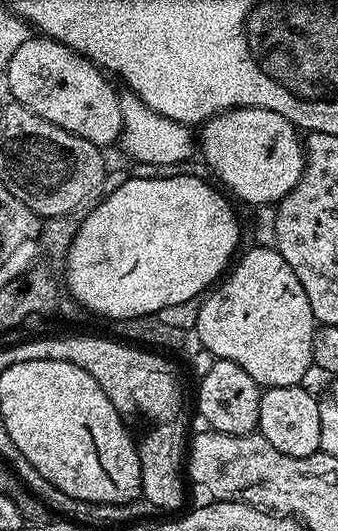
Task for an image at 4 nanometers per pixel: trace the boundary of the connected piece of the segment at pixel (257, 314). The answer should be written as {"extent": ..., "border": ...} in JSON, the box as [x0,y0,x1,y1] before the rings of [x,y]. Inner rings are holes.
{"extent":[195,248,315,389],"border":[[[250,248],[200,302],[195,332],[214,358],[239,363],[257,385],[270,389],[301,385],[314,368],[311,343],[315,322],[307,291],[276,248]]]}

